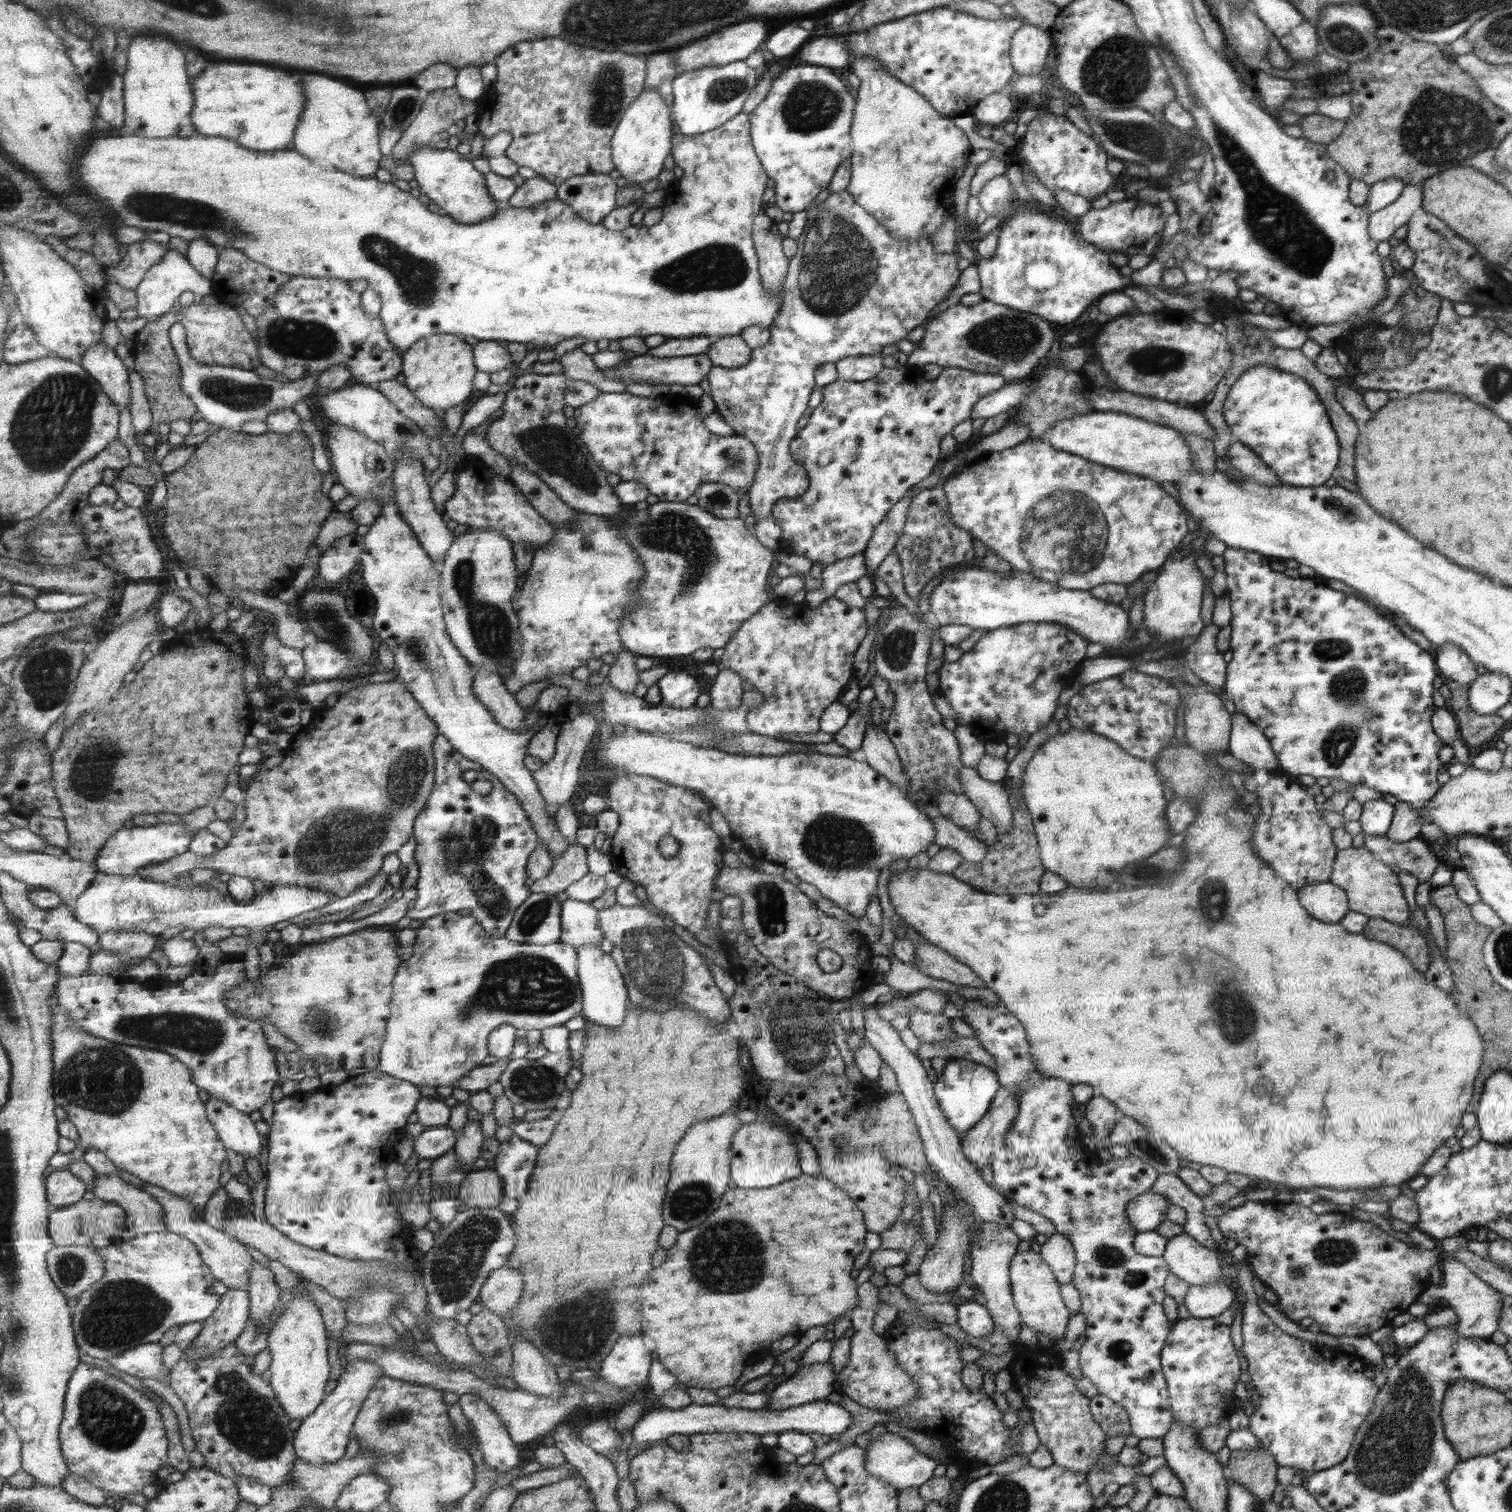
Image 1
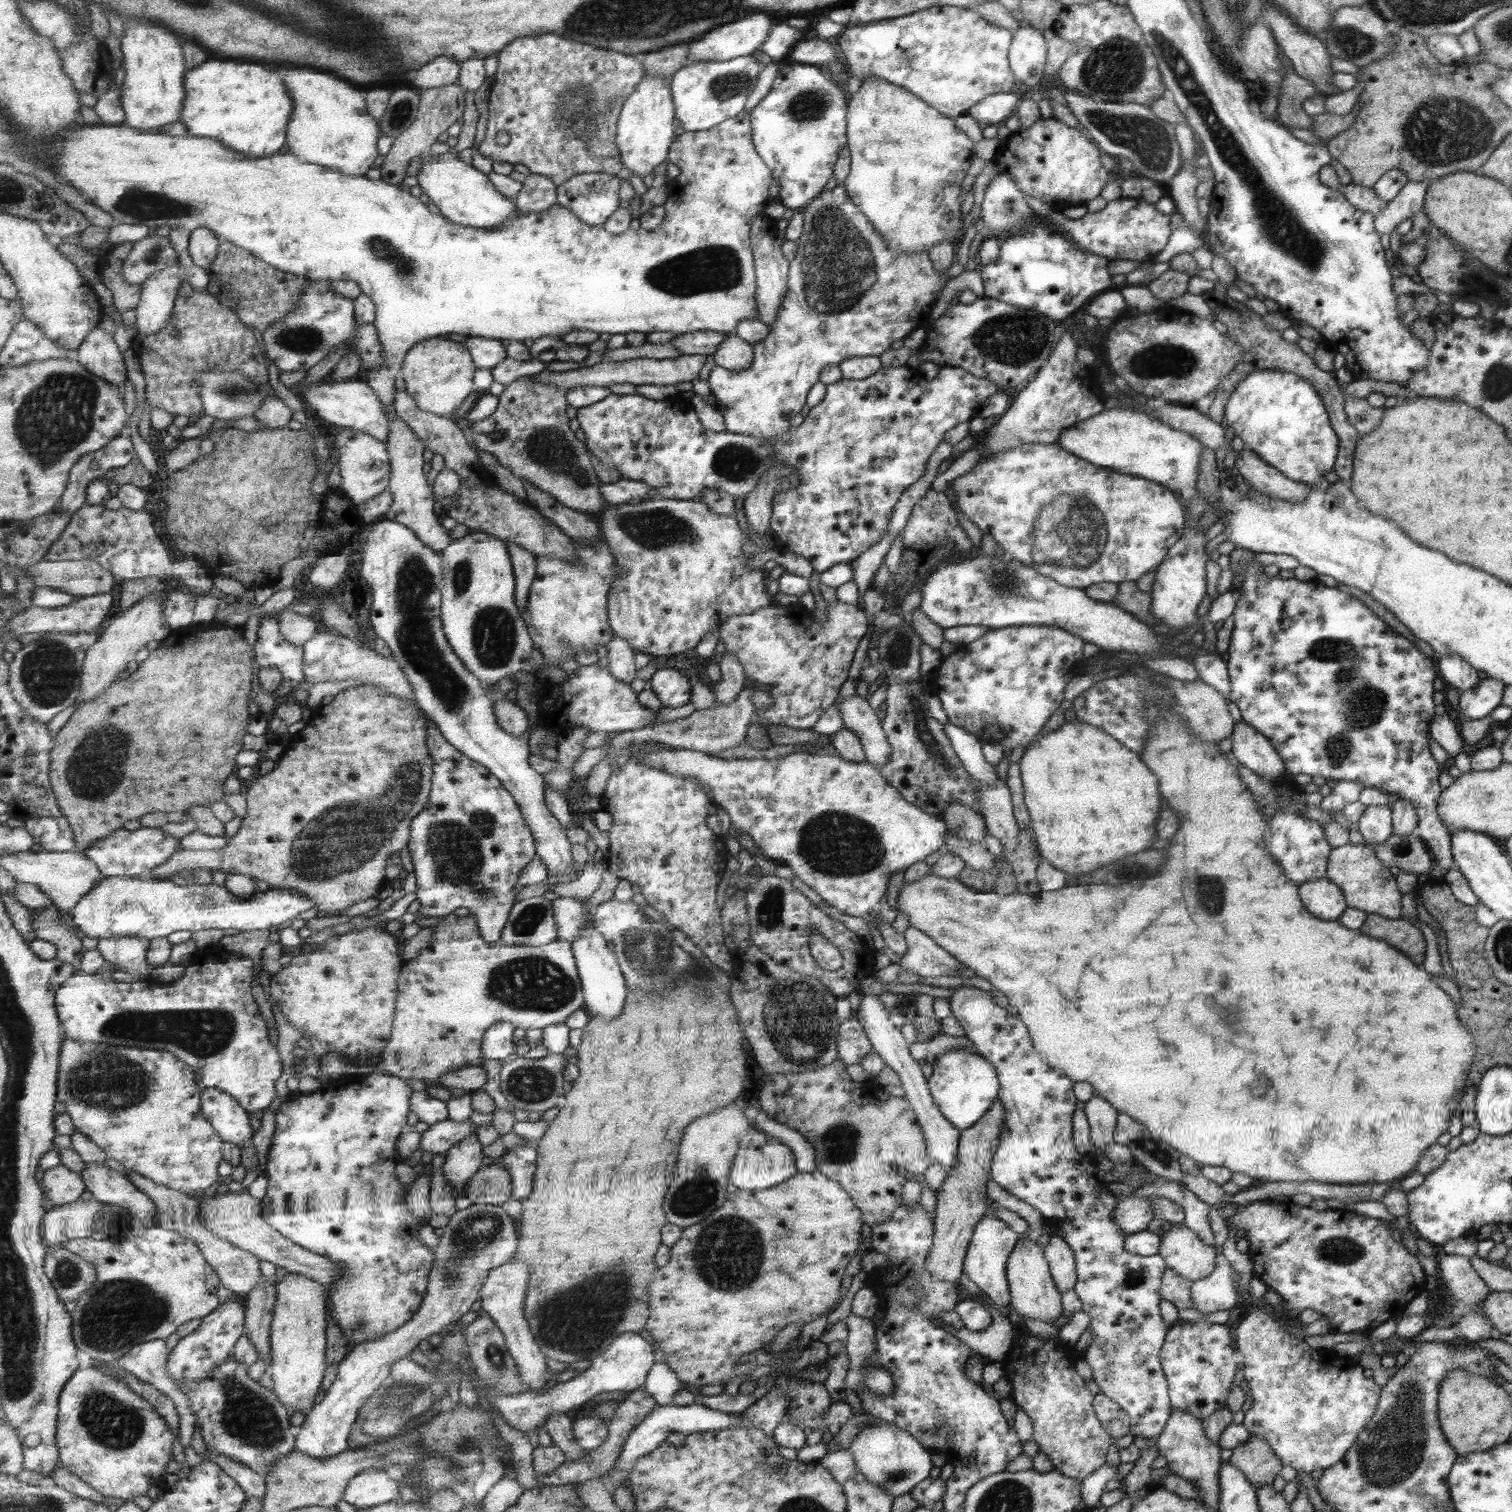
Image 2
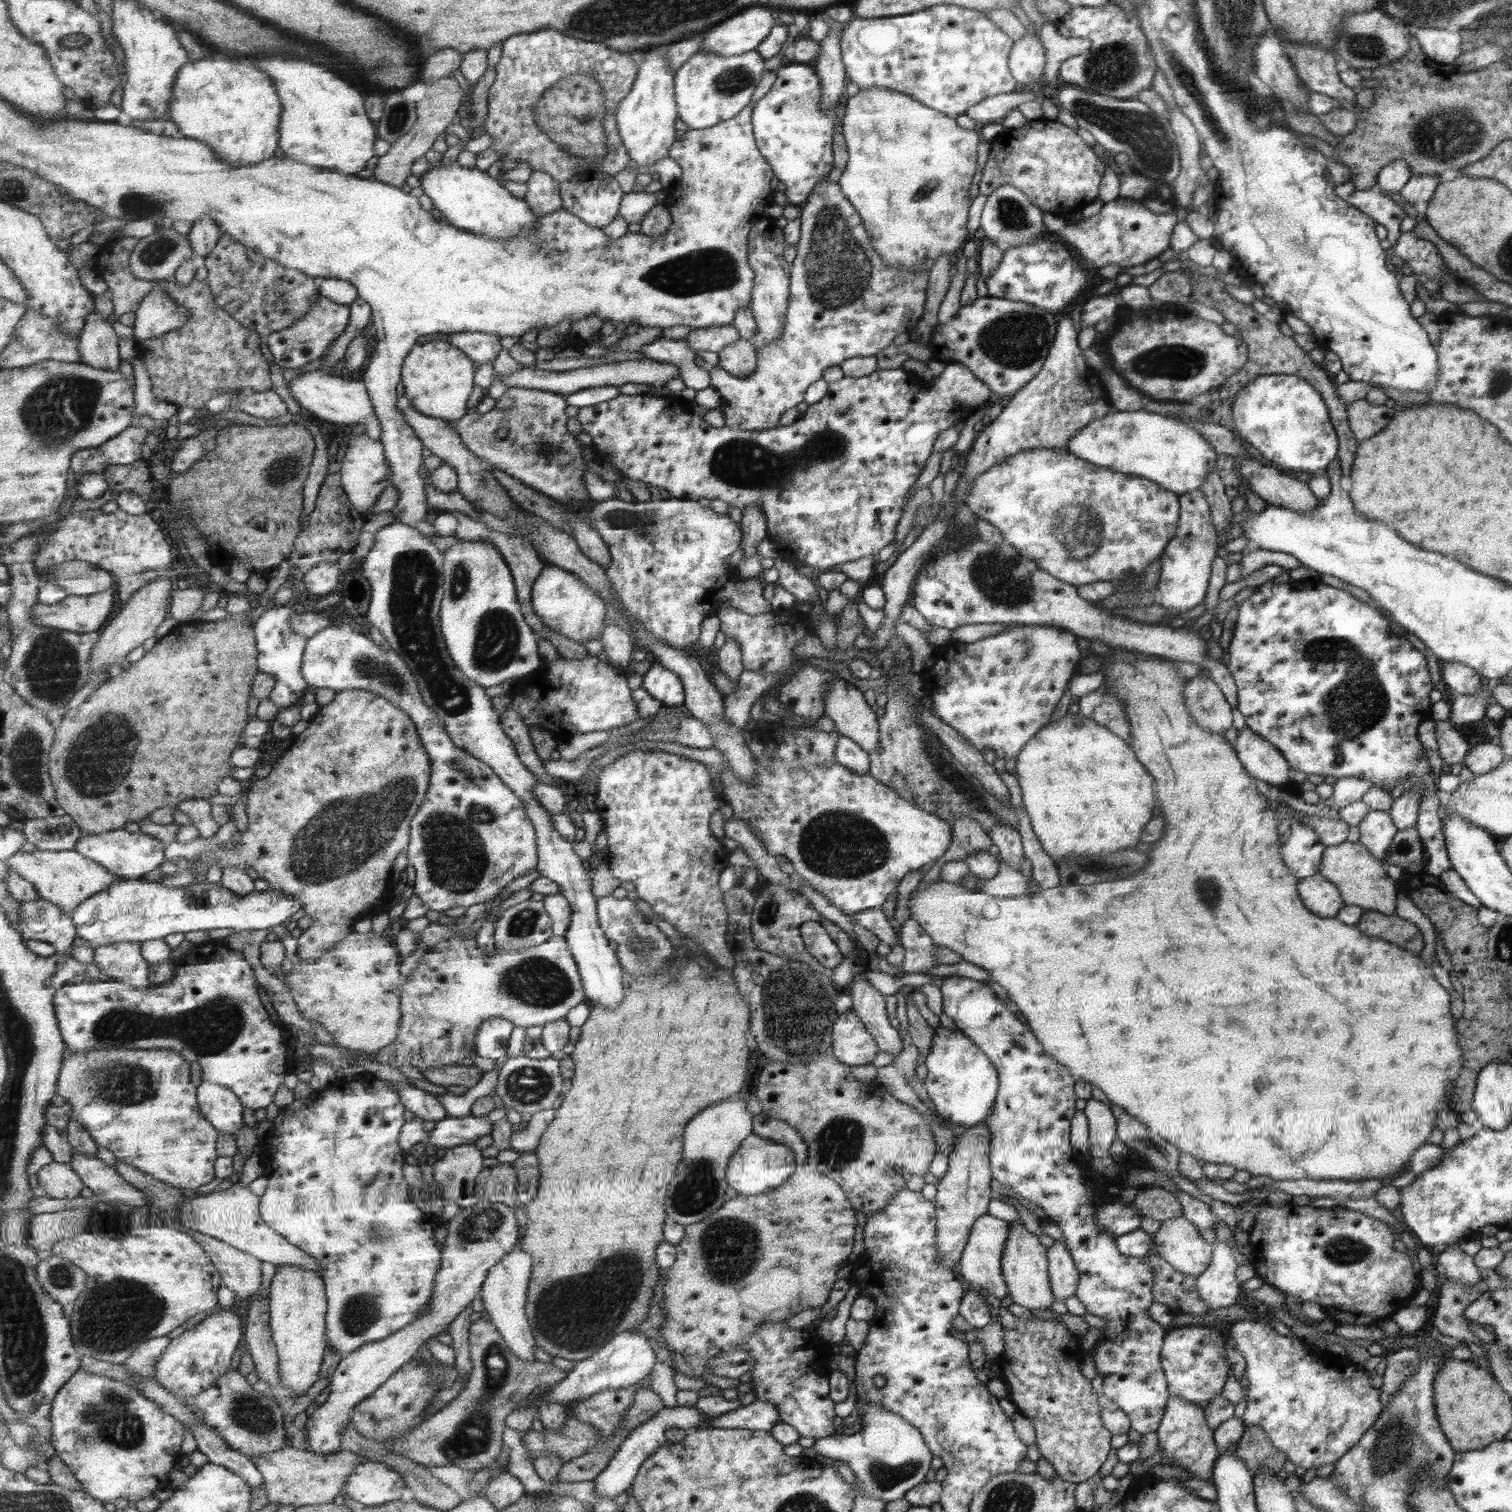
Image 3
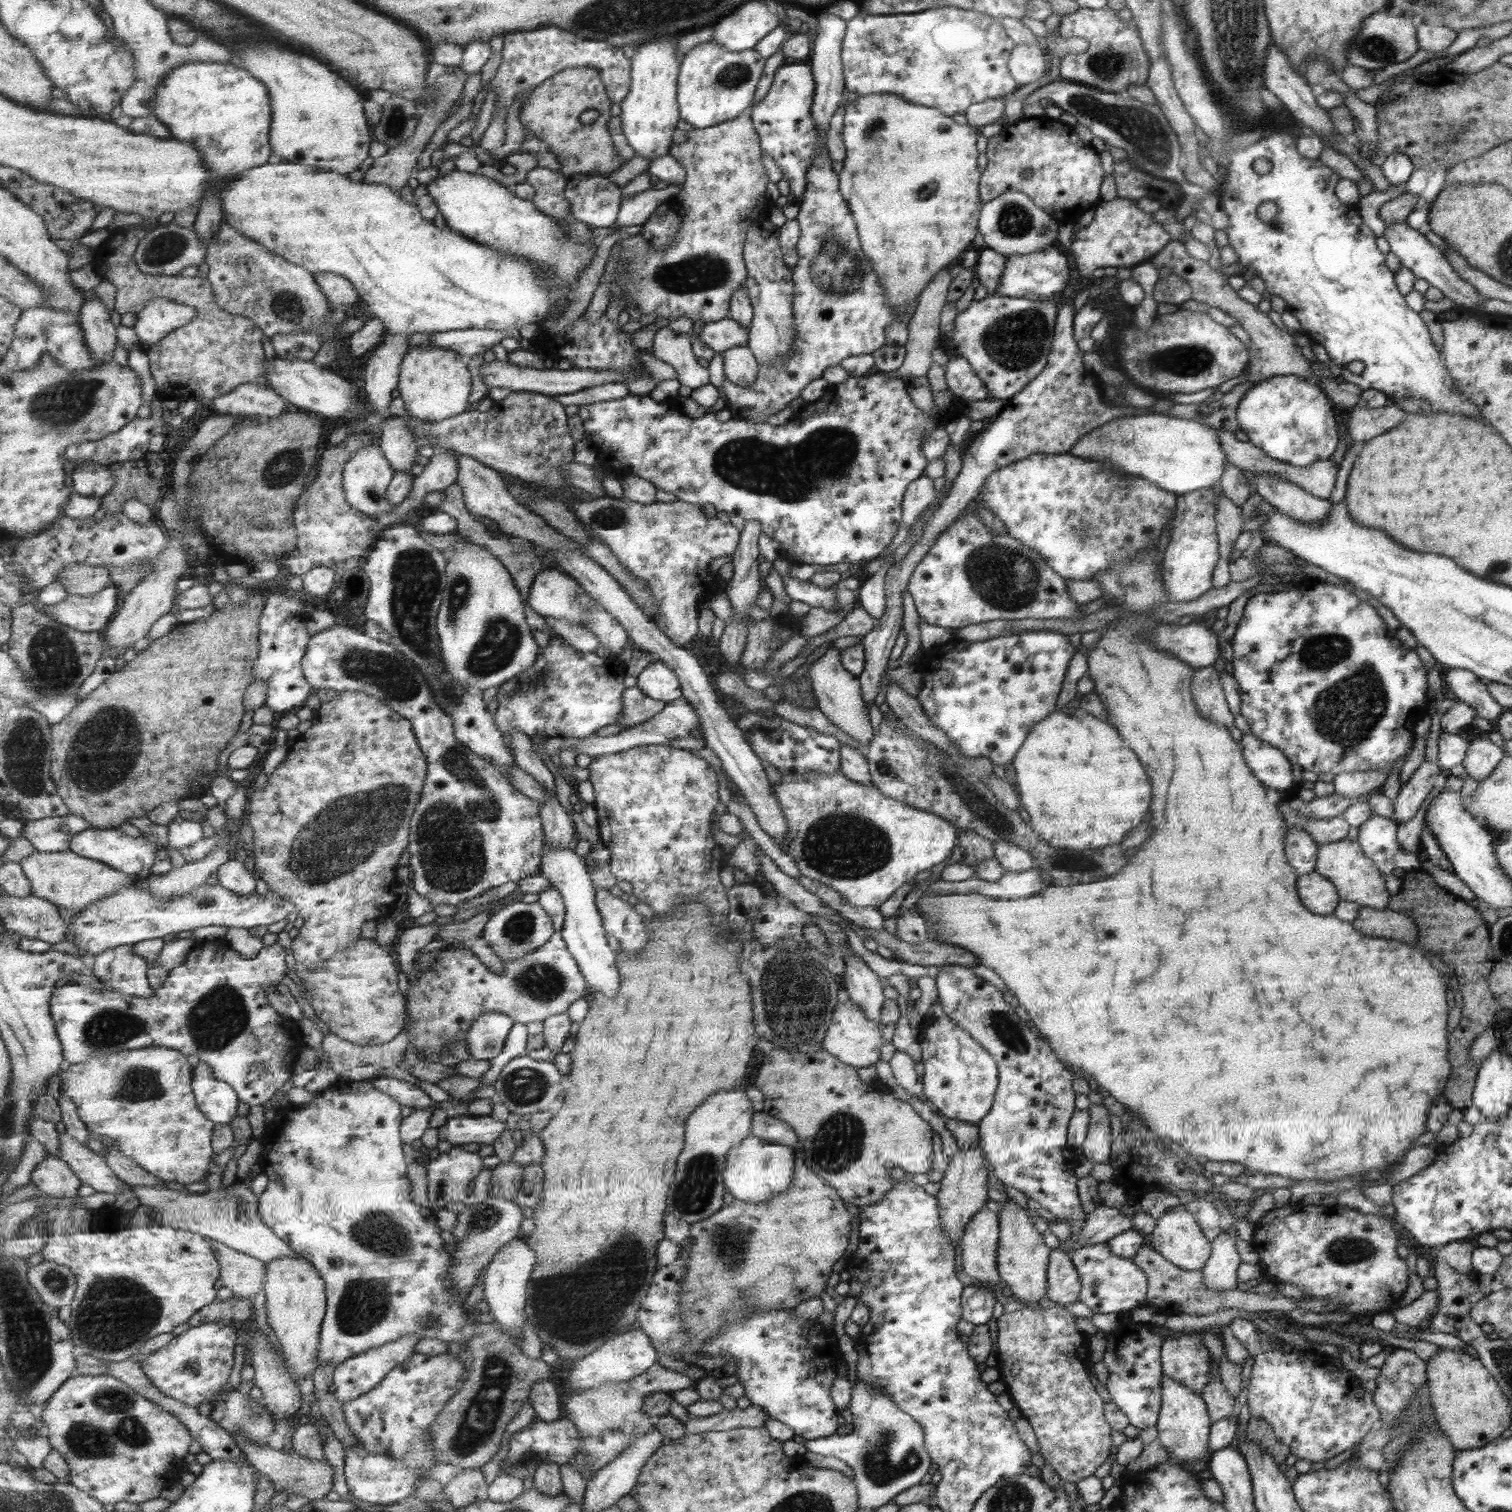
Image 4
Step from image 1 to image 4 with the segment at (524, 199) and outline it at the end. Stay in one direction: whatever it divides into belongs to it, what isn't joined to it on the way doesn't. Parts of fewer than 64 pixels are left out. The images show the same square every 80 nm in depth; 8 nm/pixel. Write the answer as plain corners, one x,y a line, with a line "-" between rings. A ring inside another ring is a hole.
533,168
527,174
526,183
537,190
533,196
533,204
543,214
557,220
572,216
571,206
565,197
566,177
560,172
541,168

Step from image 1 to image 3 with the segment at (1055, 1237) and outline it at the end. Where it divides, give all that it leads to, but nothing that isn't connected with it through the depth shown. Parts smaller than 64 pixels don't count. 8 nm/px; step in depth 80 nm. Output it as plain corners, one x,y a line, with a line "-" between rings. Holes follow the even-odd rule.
1059,1241
1046,1249
1049,1259
1050,1290
1054,1298
1063,1302
1078,1288
1078,1269
1070,1257
1069,1248

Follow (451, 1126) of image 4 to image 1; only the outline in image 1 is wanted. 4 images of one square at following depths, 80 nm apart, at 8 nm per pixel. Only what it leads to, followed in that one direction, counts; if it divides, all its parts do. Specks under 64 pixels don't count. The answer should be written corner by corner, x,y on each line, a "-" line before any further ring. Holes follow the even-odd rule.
450,1125
426,1129
415,1141
415,1152
419,1159
439,1159
454,1148
459,1135

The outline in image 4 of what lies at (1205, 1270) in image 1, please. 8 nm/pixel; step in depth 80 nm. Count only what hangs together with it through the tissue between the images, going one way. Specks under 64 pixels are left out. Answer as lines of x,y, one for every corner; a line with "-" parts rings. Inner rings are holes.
1175,1205
1156,1218
1154,1229
1146,1236
1147,1244
1165,1260
1183,1270
1200,1270
1210,1256
1213,1244
1209,1244
1202,1233
1197,1219
1186,1209
1185,1205

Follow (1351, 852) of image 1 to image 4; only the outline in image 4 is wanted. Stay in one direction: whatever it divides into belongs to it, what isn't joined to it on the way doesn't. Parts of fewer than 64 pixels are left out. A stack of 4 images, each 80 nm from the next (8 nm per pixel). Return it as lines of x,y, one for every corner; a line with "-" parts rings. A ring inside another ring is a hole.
1343,838
1339,842
1319,845
1318,862
1314,872
1333,884
1338,893
1338,900
1341,902
1351,902
1360,908
1377,910
1385,910
1390,904
1390,894
1386,889
1386,876
1383,876
1382,872
1375,868
1374,863
1366,858
1365,852
1355,840

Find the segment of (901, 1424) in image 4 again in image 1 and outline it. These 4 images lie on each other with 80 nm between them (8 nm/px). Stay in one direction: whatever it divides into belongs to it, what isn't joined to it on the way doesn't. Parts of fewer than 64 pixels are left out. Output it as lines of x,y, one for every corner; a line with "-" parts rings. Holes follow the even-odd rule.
883,1433
876,1435
862,1448
865,1456
865,1468
869,1475
894,1486
898,1492
906,1488
917,1488
925,1481
930,1481
932,1472
938,1465
934,1459
927,1458
925,1453
918,1451
905,1437
899,1433

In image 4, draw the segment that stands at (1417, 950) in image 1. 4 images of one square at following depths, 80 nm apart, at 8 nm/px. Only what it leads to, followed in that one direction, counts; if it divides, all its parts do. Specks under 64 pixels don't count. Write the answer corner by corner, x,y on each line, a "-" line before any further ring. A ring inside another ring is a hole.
1361,907
1350,923
1369,937
1389,938
1416,946
1417,929
1408,917
1391,910

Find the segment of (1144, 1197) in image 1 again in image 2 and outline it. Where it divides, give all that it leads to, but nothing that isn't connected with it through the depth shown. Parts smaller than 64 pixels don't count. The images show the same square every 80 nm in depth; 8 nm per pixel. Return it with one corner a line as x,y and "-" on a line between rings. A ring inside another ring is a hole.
1125,1197
1120,1200
1113,1212
1114,1222
1125,1235
1146,1230
1147,1222
1153,1219
1152,1216
1150,1202
1143,1197

